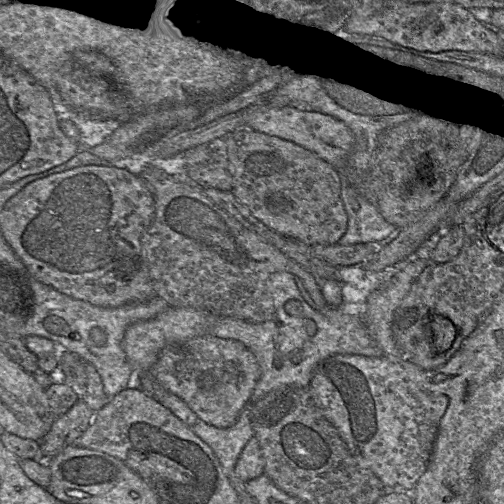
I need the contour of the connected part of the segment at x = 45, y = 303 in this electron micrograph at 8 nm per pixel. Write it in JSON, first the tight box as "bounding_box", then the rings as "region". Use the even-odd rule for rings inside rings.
{"bounding_box":[18,277,170,398],"region":[[[30,277],[28,283],[32,294],[33,311],[18,330],[18,335],[22,338],[29,335],[42,336],[53,341],[59,349],[73,352],[85,363],[92,364],[98,371],[104,392],[109,398],[130,386],[136,386],[133,384],[134,370],[123,349],[125,331],[133,323],[153,319],[166,311],[170,306],[164,299],[156,295],[145,302],[105,308],[74,299]],[[93,328],[100,328],[106,333],[107,339],[104,345],[98,346],[91,339]]]}

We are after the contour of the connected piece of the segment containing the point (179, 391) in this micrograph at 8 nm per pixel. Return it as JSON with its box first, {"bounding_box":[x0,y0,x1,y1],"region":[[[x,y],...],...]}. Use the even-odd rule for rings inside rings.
{"bounding_box":[150,334,261,428],"region":[[[207,334],[183,344],[165,346],[150,374],[166,390],[181,398],[198,419],[217,428],[227,428],[236,422],[249,402],[261,368],[242,342]]]}

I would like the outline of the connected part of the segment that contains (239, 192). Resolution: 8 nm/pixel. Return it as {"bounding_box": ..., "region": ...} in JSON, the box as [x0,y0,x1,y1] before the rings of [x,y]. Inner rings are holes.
{"bounding_box":[221,125,348,246],"region":[[[246,125],[229,132],[221,140],[231,165],[233,186],[230,191],[255,218],[281,235],[308,246],[338,243],[347,229],[348,219],[340,197],[340,174],[331,164],[292,141]]]}

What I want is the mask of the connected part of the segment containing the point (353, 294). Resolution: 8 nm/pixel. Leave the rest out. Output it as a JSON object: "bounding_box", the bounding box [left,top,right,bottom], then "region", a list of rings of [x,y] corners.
{"bounding_box":[337,264,398,317],"region":[[[361,264],[338,267],[343,299],[337,309],[343,314],[363,317],[369,295],[389,281],[398,270],[398,265],[388,266],[378,272],[366,270]]]}

